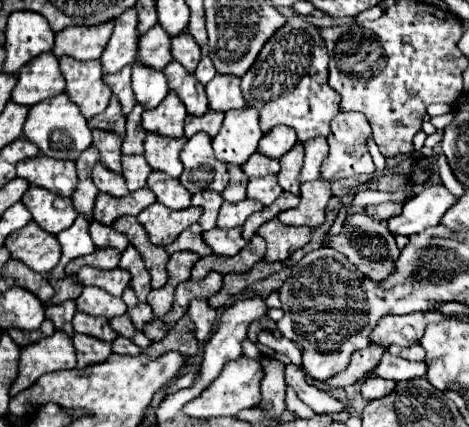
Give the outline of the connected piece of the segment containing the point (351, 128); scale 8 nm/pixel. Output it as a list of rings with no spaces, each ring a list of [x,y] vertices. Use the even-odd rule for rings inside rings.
[[[359,112],[337,114],[335,120],[331,122],[331,134],[327,136],[329,156],[323,160],[321,178],[333,180],[333,178],[349,178],[349,176],[355,176],[355,174],[373,174],[375,164],[373,164],[371,154],[367,150],[369,132],[371,132],[371,126],[367,124],[365,116],[359,116]]]

